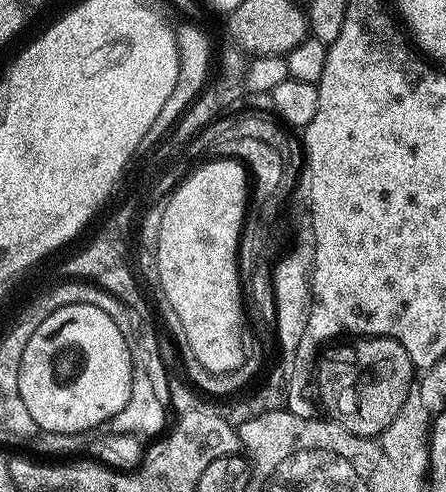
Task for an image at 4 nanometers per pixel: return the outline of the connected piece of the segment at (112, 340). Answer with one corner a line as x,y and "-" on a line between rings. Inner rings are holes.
67,305
61,309
54,310
46,319
38,331
34,331
34,335
30,338
30,343
26,343
26,351
22,351
22,363
18,371
18,391
22,395
22,403
26,403
26,411
30,411
34,423
38,423
38,427
45,434
50,433
88,433
99,427
107,426
114,415
118,415
118,411
122,411
122,407
126,407
126,403
130,399
130,387
132,386
132,366
134,358
127,349
127,343
123,339
122,334
118,331
117,324
114,319
100,311
98,307
86,305

